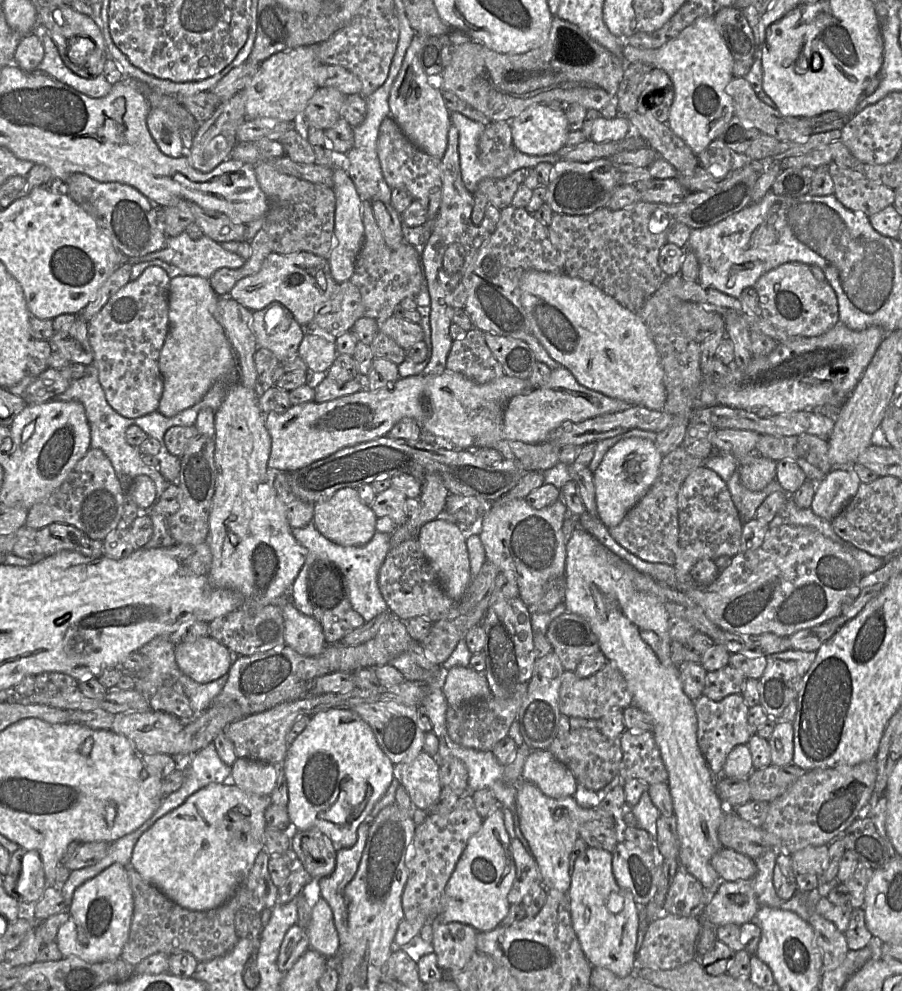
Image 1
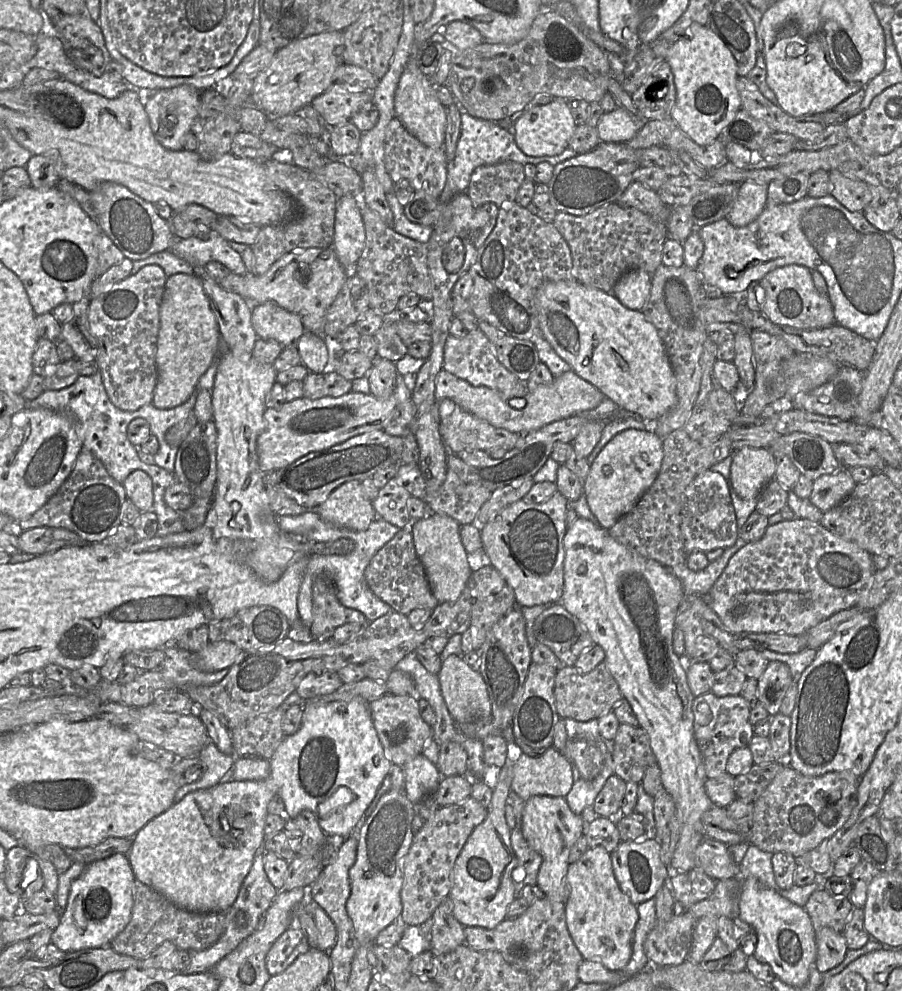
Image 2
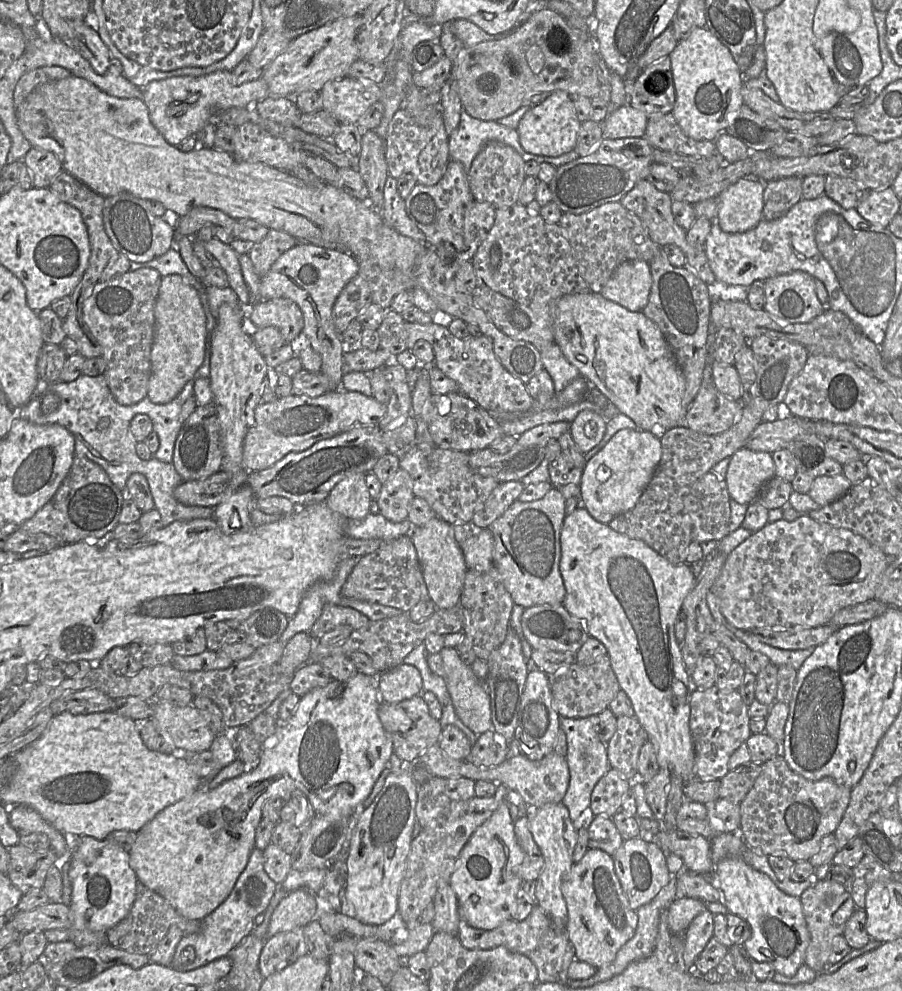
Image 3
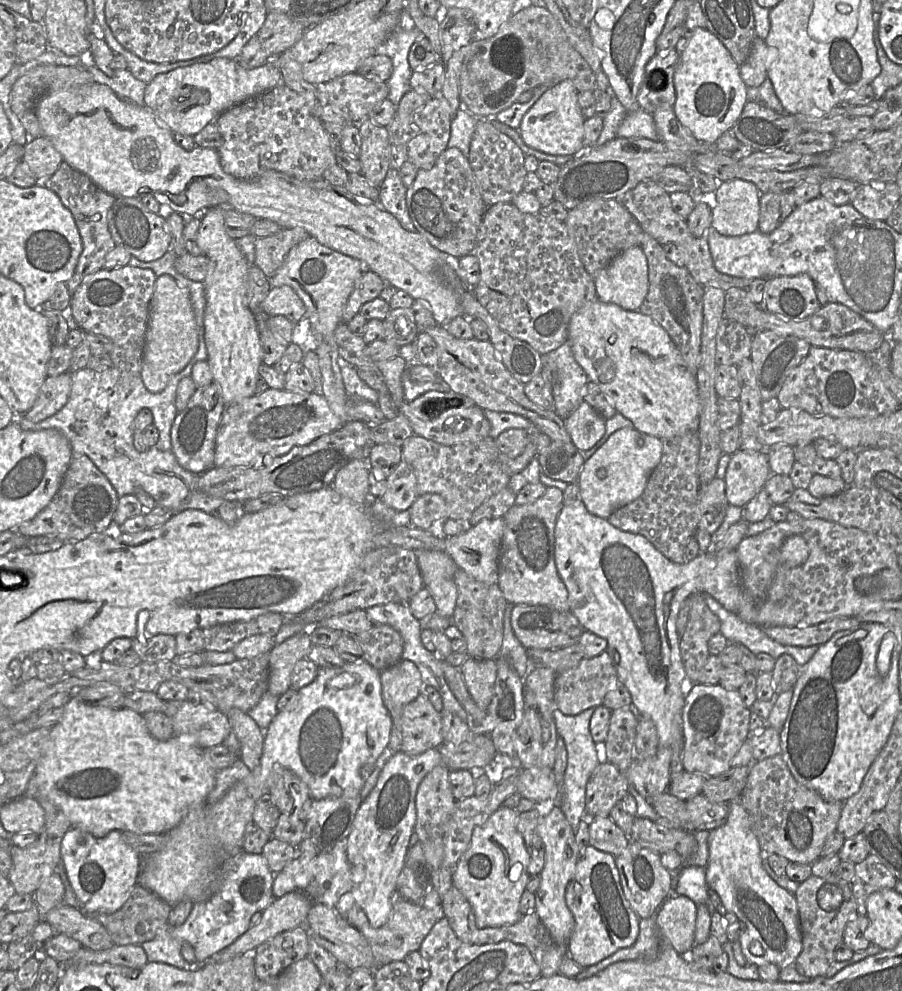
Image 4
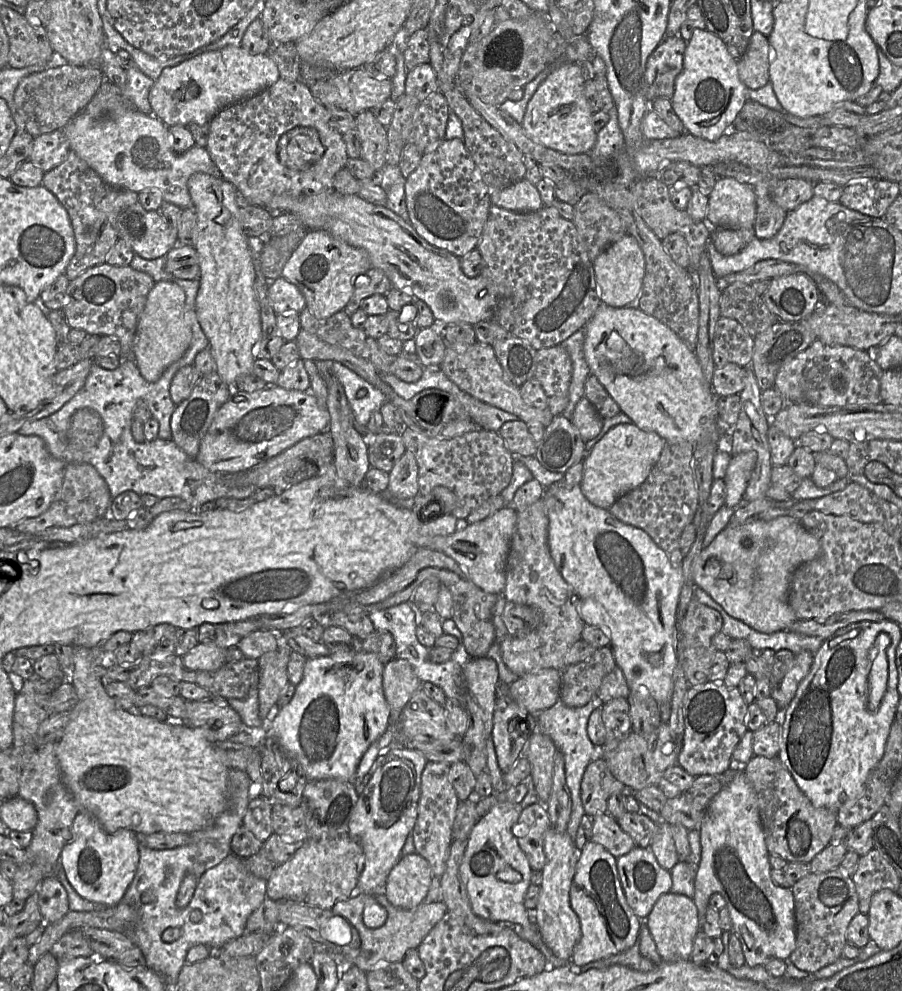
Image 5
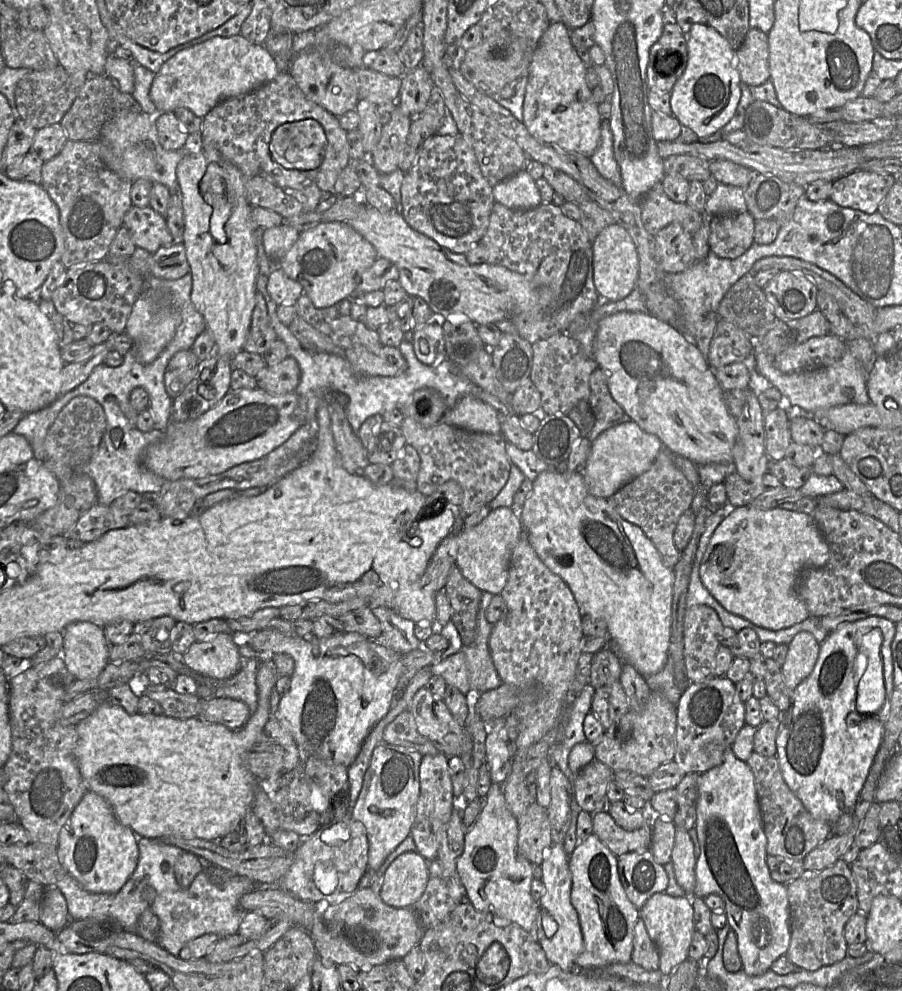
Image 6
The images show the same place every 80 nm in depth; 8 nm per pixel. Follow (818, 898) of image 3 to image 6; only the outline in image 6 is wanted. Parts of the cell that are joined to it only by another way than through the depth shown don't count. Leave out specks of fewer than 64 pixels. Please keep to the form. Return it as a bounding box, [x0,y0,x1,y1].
[785,859,858,970]

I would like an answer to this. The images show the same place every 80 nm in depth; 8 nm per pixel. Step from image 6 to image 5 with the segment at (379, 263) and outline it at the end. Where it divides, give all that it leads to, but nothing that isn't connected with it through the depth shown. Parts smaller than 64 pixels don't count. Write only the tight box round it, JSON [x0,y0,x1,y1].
[344,267,392,317]

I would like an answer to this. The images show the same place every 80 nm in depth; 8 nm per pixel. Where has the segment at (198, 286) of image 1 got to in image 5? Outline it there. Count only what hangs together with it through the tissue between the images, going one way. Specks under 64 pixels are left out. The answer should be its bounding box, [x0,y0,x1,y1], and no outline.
[133,281,192,383]

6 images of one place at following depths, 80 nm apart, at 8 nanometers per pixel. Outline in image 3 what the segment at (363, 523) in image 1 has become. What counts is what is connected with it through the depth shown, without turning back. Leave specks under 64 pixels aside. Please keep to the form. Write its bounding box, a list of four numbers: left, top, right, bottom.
[327,473,372,520]

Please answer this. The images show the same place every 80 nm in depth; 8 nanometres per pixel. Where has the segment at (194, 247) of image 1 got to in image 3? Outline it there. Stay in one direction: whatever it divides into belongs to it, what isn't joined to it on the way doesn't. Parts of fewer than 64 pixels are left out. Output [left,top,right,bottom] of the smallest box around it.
[204,237,251,307]

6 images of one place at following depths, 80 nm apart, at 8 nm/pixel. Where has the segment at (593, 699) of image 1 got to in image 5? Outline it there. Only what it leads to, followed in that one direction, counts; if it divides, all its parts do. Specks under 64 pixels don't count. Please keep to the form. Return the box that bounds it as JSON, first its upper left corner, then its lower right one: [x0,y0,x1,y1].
[559,646,616,708]

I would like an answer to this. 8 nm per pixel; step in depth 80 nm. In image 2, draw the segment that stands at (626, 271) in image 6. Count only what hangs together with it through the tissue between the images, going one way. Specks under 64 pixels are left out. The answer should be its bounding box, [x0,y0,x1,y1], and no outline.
[612,270,651,311]

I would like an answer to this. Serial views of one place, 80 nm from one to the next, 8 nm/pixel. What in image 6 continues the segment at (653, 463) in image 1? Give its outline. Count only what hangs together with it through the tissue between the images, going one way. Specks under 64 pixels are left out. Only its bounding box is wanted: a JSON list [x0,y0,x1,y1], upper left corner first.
[583,421,663,499]

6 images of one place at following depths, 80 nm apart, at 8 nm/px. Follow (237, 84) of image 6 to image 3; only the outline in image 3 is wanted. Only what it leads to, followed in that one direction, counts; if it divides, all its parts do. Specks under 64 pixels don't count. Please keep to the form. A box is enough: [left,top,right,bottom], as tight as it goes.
[141,71,269,147]

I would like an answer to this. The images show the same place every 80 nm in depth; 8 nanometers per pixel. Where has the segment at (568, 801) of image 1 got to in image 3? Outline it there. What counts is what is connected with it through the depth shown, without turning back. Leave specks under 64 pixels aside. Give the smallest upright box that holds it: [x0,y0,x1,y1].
[528,802,577,928]

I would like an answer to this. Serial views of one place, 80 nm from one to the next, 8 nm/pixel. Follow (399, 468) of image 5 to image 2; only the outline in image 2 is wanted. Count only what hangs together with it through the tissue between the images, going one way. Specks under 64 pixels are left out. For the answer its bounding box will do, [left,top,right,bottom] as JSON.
[372,478,413,529]

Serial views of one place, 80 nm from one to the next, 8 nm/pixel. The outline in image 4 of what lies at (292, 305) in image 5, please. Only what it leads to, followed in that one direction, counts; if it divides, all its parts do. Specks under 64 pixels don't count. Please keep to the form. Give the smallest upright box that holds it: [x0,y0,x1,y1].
[261,285,306,324]

